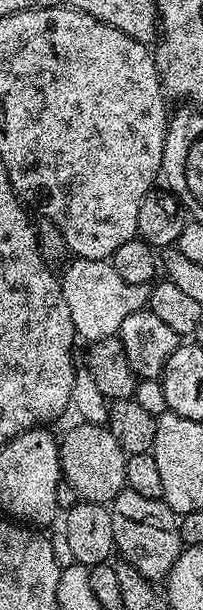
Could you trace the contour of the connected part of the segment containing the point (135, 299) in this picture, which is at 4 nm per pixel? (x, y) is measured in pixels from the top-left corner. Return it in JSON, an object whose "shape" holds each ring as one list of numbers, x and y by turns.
{"shape":[[74,257,66,265,63,273,60,275,60,279,63,300,67,300,67,312,71,312,71,324,73,325,74,335,78,339,85,338,84,341,86,343,98,342,104,338,114,337,120,331,123,320,127,320,127,316,131,316,131,312,146,309,149,301,149,286,127,284,127,280,123,280,119,276,119,272,115,272,115,268,108,261,96,262,90,258]]}

